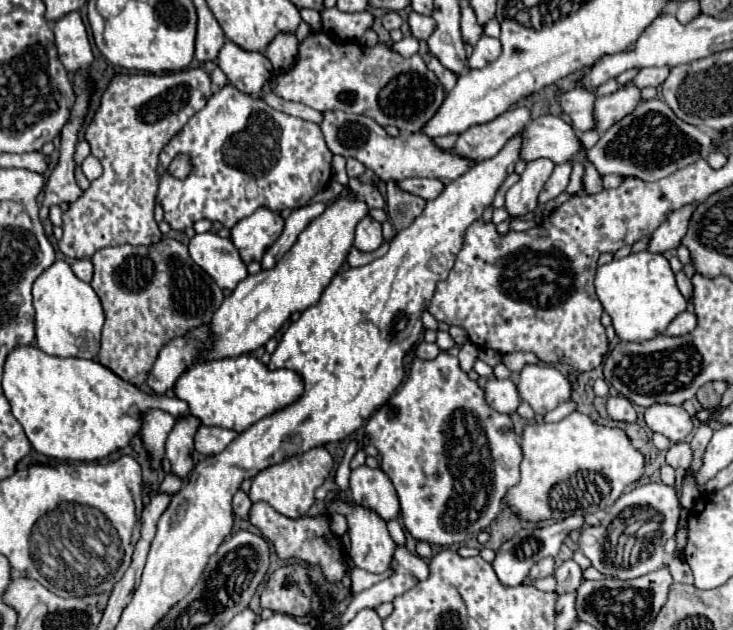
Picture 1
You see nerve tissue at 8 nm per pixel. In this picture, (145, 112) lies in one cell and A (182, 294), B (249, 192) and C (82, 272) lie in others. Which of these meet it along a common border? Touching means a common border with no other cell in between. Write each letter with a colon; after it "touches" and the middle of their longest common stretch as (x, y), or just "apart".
A: touches (127, 244)
B: touches (171, 139)
C: touches (81, 258)

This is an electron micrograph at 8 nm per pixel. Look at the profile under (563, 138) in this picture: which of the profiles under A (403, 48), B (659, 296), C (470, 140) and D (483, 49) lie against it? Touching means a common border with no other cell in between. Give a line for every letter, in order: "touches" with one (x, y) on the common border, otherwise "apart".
A: apart
B: apart
C: touches (526, 124)
D: apart

